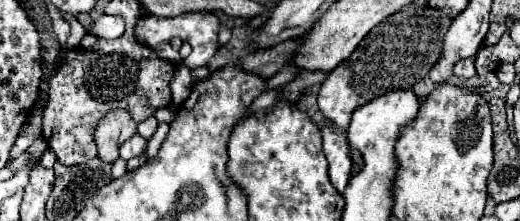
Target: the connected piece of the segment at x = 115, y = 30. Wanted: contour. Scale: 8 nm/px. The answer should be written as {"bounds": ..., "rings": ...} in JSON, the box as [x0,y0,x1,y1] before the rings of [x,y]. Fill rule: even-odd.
{"bounds":[94,16,124,38],"rings":[[[102,16],[94,20],[94,30],[98,38],[118,38],[124,32],[124,18],[122,16]]]}

